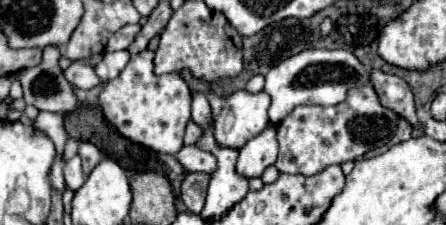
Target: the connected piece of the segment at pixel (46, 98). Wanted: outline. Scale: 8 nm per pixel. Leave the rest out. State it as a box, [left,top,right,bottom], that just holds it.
[20,46,80,112]

